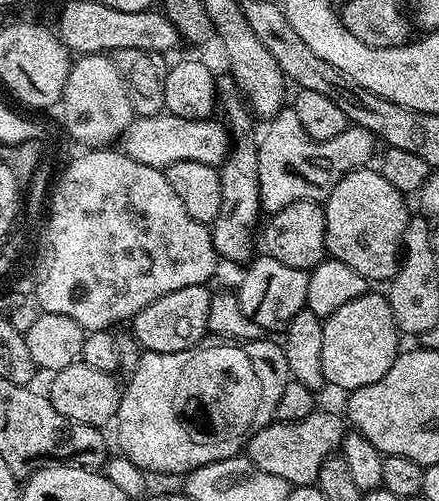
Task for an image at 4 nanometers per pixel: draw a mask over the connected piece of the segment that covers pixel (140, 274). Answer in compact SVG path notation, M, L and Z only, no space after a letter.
M121 150L114 155L92 154L85 159L76 155L76 163L68 168L57 190L45 252L43 282L37 288L35 304L41 312L75 318L89 332L112 329L112 324L120 320L132 321L143 306L151 306L163 294L183 290L183 286L208 285L219 265L212 231L187 214L187 206L171 190L164 171L137 162Z

